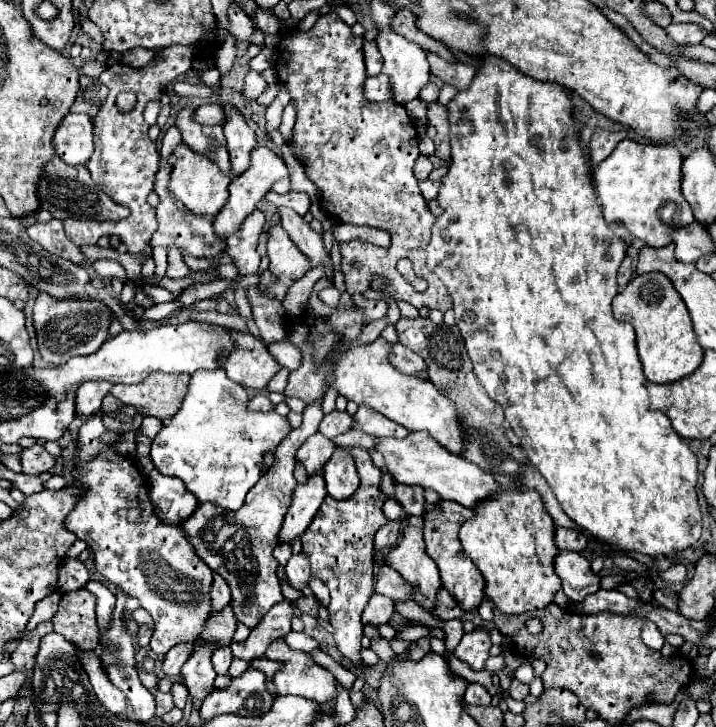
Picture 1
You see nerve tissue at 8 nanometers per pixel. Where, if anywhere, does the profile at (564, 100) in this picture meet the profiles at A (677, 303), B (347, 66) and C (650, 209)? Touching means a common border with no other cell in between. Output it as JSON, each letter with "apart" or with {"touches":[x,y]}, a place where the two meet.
{"A":{"touches":[634,332]},"B":{"touches":[431,270]},"C":{"touches":[601,207]}}

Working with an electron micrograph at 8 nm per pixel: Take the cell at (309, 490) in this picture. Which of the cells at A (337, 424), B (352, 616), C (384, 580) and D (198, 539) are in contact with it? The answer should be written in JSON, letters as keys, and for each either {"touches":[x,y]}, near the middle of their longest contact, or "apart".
{"A":"apart","B":{"touches":[314,516]},"C":"apart","D":{"touches":[286,513]}}

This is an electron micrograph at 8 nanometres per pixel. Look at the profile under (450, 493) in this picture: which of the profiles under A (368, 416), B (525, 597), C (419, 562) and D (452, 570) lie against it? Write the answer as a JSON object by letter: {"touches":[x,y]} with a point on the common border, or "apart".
{"A":{"touches":[394,437]},"B":{"touches":[485,498]},"C":"apart","D":{"touches":[457,502]}}

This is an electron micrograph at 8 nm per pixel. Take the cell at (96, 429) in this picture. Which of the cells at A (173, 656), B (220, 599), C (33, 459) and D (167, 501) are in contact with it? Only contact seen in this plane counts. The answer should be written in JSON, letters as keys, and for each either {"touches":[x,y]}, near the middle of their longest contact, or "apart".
{"A":{"touches":[176,645]},"B":{"touches":[209,592]},"C":"apart","D":{"touches":[153,510]}}

